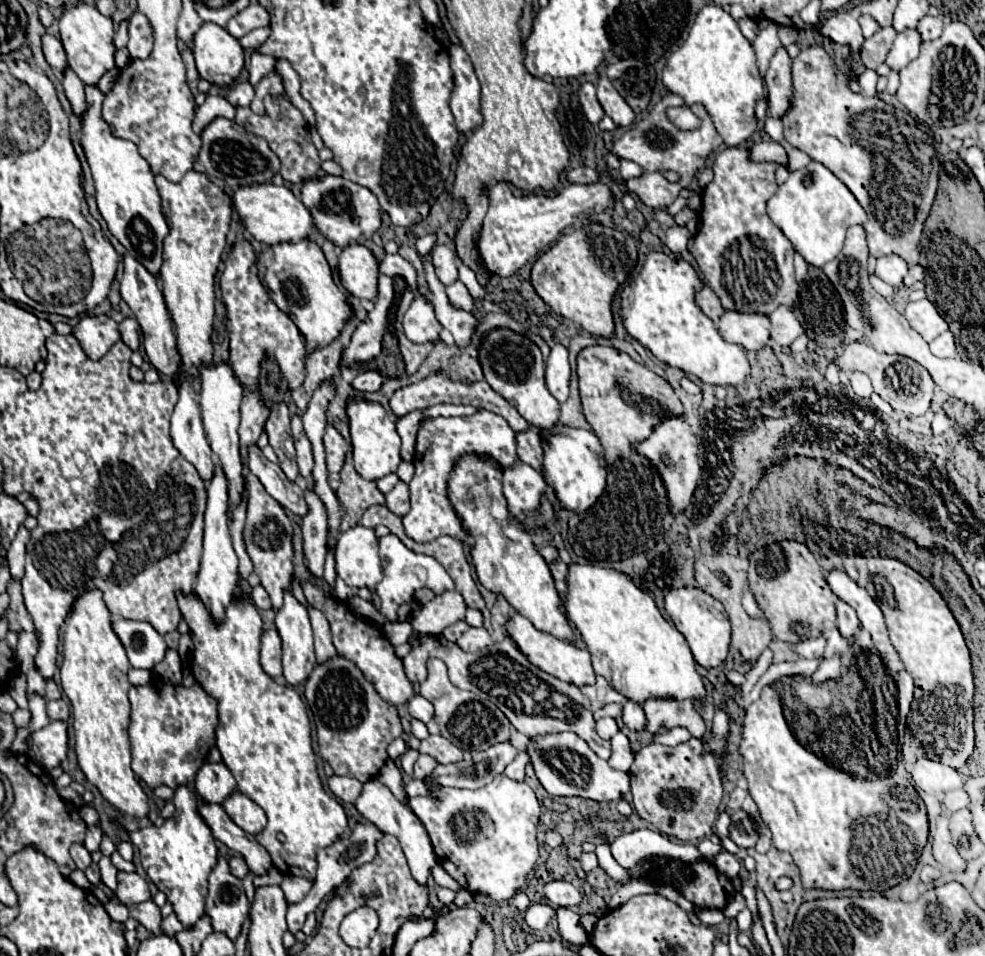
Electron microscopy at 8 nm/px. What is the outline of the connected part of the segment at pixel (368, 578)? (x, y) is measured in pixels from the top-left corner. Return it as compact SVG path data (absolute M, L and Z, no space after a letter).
M356 525L338 537L336 573L350 587L374 589L382 579L374 529Z

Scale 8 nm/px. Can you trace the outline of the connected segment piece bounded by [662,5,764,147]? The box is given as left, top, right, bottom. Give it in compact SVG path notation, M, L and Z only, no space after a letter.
M708 5L698 13L686 43L670 55L662 81L688 105L704 105L728 147L744 143L756 131L754 107L764 95L764 81L758 75L750 41L738 31L738 23L722 7Z

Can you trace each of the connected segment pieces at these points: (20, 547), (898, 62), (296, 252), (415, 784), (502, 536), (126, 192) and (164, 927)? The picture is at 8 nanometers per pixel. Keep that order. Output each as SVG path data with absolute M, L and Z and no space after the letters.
M20 529L10 545L10 549L6 551L8 557L8 565L10 565L10 575L20 579L22 571L24 571L24 551L26 551L26 543L30 539L30 531L28 529Z
M906 29L902 33L896 35L892 49L888 51L886 57L886 65L892 71L900 71L902 67L906 67L912 59L918 57L918 49L920 49L920 33L916 29Z
M302 239L298 243L278 243L264 249L258 259L258 277L278 309L296 323L304 341L314 343L316 347L330 345L352 317L352 307L348 305L346 295L332 281L332 269L322 249L310 239Z
M412 779L408 785L406 785L406 795L408 797L416 797L416 795L430 795L430 789L424 781L418 781L418 779Z
M466 455L456 463L448 491L464 529L474 537L470 553L480 583L488 591L504 595L504 599L538 631L574 643L574 631L568 625L566 615L560 611L560 597L554 589L554 579L546 561L534 549L532 535L526 535L526 531L518 527L518 519L508 519L506 499L502 495L502 471L498 465L492 459Z
M84 87L88 109L80 115L82 121L82 149L92 171L96 187L98 209L108 223L110 233L128 249L128 253L140 261L152 275L158 275L162 265L162 239L166 237L168 225L160 209L158 191L154 187L154 173L136 145L128 139L116 137L110 123L102 119L104 93L98 87Z
M172 913L170 917L166 917L164 921L162 921L162 925L160 925L160 933L164 933L164 935L168 935L168 937L174 937L178 931L182 931L184 927L182 927L182 923L178 923L178 919L176 919L176 915Z

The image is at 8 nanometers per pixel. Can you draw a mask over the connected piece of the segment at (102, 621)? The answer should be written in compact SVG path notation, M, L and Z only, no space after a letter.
M84 593L76 599L72 615L68 617L64 631L64 661L60 665L62 689L72 703L78 767L112 807L124 815L140 819L148 815L150 803L136 773L130 767L128 669L130 663L126 651L112 631L110 611L102 601L102 593Z

